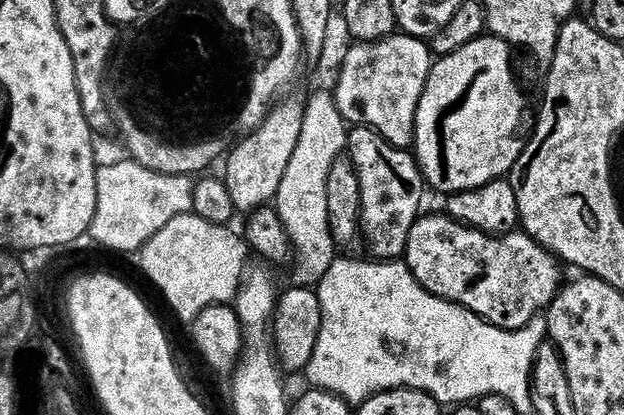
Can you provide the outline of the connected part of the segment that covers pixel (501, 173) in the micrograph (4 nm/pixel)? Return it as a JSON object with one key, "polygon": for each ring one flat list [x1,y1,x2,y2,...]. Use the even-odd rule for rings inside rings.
{"polygon":[[483,37,472,41,472,45,464,45,464,49,460,49,451,55,441,56,431,66,430,76,426,82,424,93,420,97,420,105,416,113,416,133,414,134,413,150,422,147,422,155,417,159,418,166,422,168,422,177,426,180,431,188,434,187,438,191,446,191,447,196,455,195,457,191,467,191,468,189,476,189,488,185,492,181,509,176,513,171,516,161,520,157,524,146,524,135,522,131,522,118,526,115,526,103,522,100,522,91,518,88,518,83,514,80,514,67,510,64,511,44,506,43,503,39,495,39,493,37]]}

